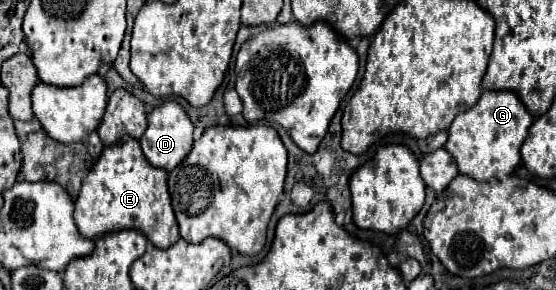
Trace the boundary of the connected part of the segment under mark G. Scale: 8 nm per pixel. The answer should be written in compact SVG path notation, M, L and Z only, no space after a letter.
M486 90L474 106L452 120L444 148L454 156L462 174L476 180L496 180L512 174L520 164L520 146L524 144L532 122L534 116L528 114L516 94L510 90Z

